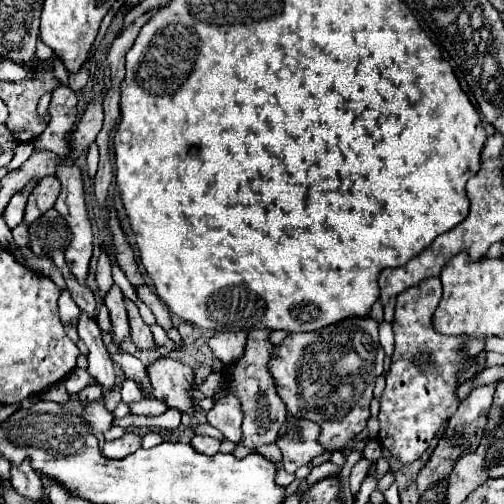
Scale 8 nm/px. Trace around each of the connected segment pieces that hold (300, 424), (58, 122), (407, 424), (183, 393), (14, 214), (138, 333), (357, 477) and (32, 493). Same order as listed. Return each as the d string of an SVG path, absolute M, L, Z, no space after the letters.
M288 415L278 433L278 447L282 451L284 471L294 473L298 467L308 465L314 457L322 455L326 449L318 441L320 425L308 421L300 415Z
M58 85L52 91L50 101L50 121L44 133L34 141L36 149L54 151L60 157L68 155L68 131L76 121L76 93L68 85Z
M430 277L396 297L394 311L394 355L386 389L380 401L380 441L404 465L414 463L436 437L440 427L456 413L460 401L456 397L458 377L466 371L470 357L464 353L466 337L442 335L434 329L432 317L442 297L438 277Z
M161 357L148 366L152 383L152 395L164 399L168 407L176 407L182 413L192 413L194 403L188 397L188 389L194 381L193 369L172 358Z
M30 181L22 191L14 193L14 197L10 199L10 203L6 205L6 211L4 211L2 217L4 217L4 221L6 221L6 225L8 225L10 229L14 229L18 223L22 223L22 219L24 219L26 199L28 199L28 195L32 193L34 185L36 185L36 181Z
M124 299L126 309L128 309L128 319L130 319L130 329L132 329L132 341L136 343L136 347L140 349L156 349L156 341L152 337L150 327L142 321L136 303L132 303L130 299Z
M362 457L362 459L352 467L352 475L350 475L350 491L352 491L352 495L358 493L360 483L368 477L368 471L370 471L370 467L372 467L374 463L376 463L376 461L370 461L370 459Z
M30 459L22 461L20 465L12 465L10 469L10 483L12 487L24 495L24 497L30 497L34 501L40 501L40 495L42 495L42 483L40 483L40 477L38 473L32 469L32 463Z

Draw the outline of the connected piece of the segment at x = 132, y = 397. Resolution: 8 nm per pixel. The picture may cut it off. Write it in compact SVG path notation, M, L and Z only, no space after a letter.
M125 379L121 389L121 399L126 404L141 401L143 399L140 388L131 379Z

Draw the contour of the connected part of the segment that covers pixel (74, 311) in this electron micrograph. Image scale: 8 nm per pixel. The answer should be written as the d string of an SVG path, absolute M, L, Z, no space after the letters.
M68 289L62 291L62 295L60 295L60 299L58 299L58 307L60 307L62 323L68 323L68 321L74 321L74 323L76 323L76 317L80 315L80 309L78 309L78 305L72 301Z

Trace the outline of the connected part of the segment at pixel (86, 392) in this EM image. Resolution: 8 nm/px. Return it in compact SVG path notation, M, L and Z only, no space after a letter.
M96 383L84 388L78 395L81 401L93 401L103 395L103 388Z

